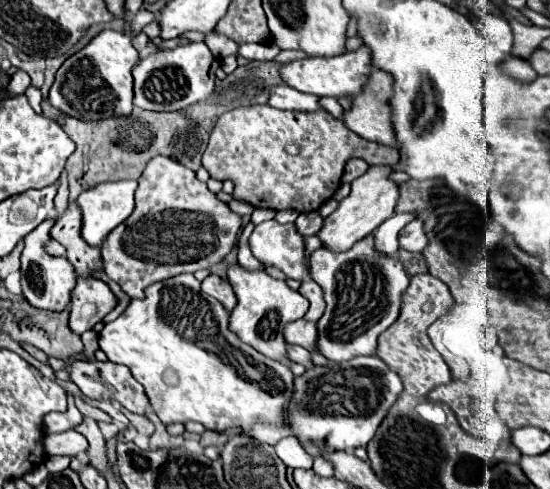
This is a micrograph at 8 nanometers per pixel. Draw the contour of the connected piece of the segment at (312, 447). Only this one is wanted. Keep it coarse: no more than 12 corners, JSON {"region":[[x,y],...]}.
{"region":[[376,355],[314,367],[294,379],[288,427],[258,423],[254,439],[294,435],[370,443],[402,393]]}

